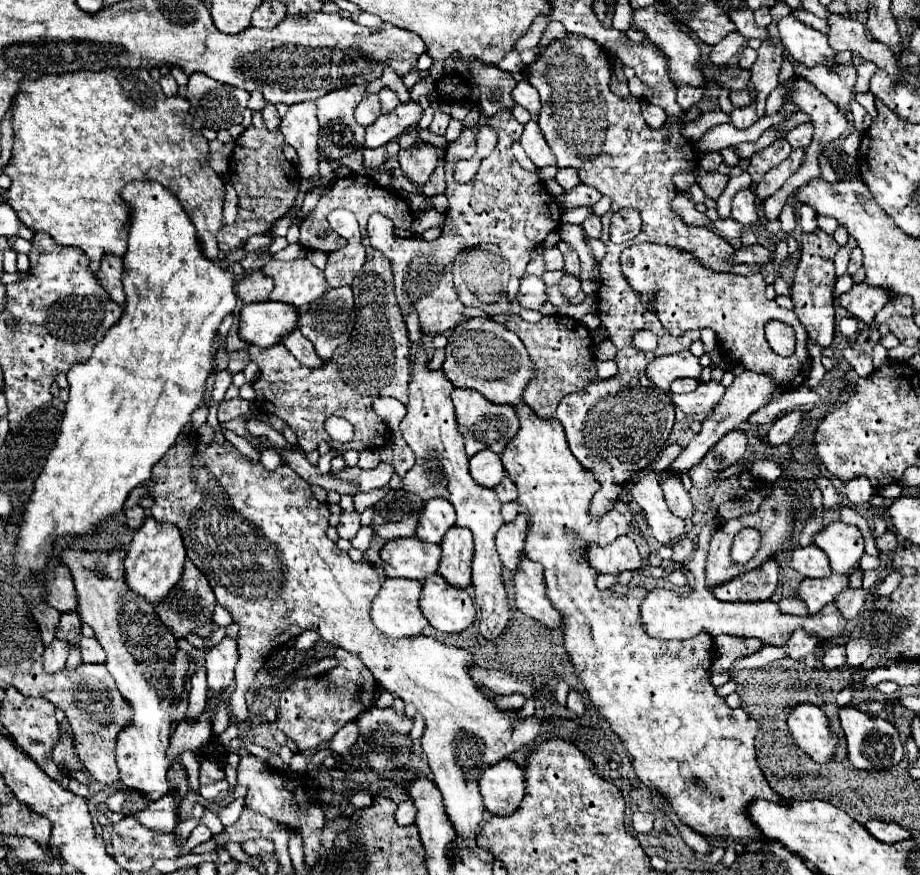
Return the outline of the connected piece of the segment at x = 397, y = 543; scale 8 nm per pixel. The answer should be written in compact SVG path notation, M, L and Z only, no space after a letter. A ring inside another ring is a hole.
M399 538L385 542L379 554L387 576L423 580L427 574L437 572L441 546L419 538Z

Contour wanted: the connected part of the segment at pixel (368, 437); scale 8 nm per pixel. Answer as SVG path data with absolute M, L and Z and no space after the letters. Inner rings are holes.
M369 244L367 262L361 274L353 280L353 294L357 308L353 334L323 366L303 366L283 344L275 344L271 348L249 346L249 356L259 366L259 378L253 382L253 390L257 394L255 404L259 402L259 410L269 414L275 412L275 416L287 422L305 454L317 450L321 440L329 442L333 448L341 446L341 450L359 452L389 444L391 432L387 424L383 424L383 420L375 414L371 404L381 396L393 396L397 400L409 398L409 338L401 308L393 292L391 264ZM329 416L342 416L351 422L355 434L349 444L335 442L325 432L325 420Z

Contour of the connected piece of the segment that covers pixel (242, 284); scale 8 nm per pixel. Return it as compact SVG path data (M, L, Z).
M253 270L235 284L235 290L243 304L265 302L269 300L269 292L273 290L273 280L265 276L261 270Z

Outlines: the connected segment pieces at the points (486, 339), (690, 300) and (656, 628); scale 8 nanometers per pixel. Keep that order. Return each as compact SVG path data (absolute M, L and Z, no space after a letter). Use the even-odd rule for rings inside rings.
M469 318L459 324L445 346L443 374L457 388L473 388L481 392L493 404L511 404L521 402L521 394L527 382L535 376L535 366L529 360L529 354L519 342L517 334L509 332L503 324L493 322L491 318Z
M647 242L627 246L621 254L621 268L629 284L641 294L643 302L657 312L661 324L673 336L687 330L711 328L719 340L723 356L731 364L741 364L745 370L759 374L769 374L781 390L793 390L799 386L799 378L807 378L811 370L811 356L805 348L807 332L791 310L781 308L775 300L767 300L763 294L765 280L761 272L747 278L713 272L701 266L697 258L687 252ZM773 318L793 326L797 332L797 350L789 358L775 354L763 338L763 326Z
M709 520L707 528L703 528L703 542L697 544L695 560L693 560L695 588L689 594L681 596L681 594L671 594L669 590L651 590L645 594L645 600L641 604L641 624L651 638L685 640L685 638L695 638L699 632L705 632L711 636L735 634L735 636L745 636L745 638L761 638L765 644L781 646L787 642L787 638L791 636L795 628L805 628L809 632L815 632L823 640L833 640L839 636L839 632L845 630L847 620L839 614L835 604L823 606L823 610L819 610L813 616L791 616L791 614L781 614L777 604L771 600L765 600L765 602L721 602L717 600L705 582L705 560L707 560L709 542L713 538L715 528L717 528L715 520Z

